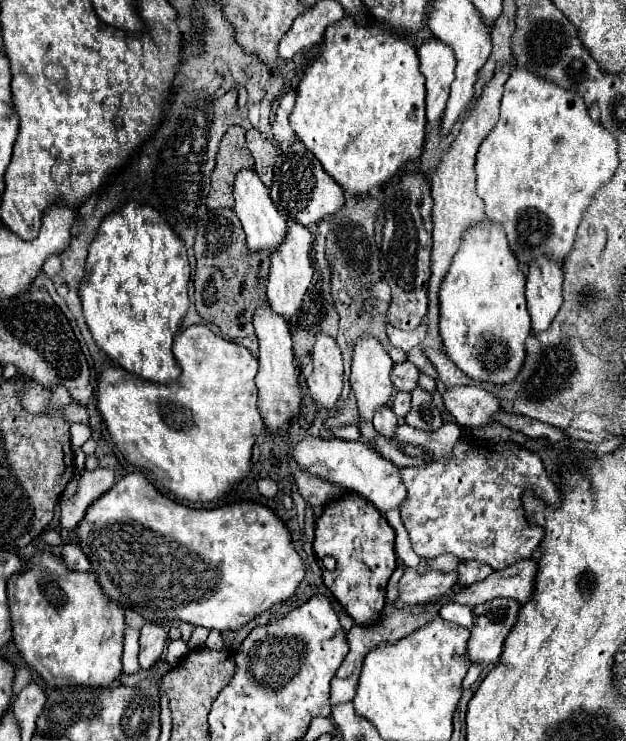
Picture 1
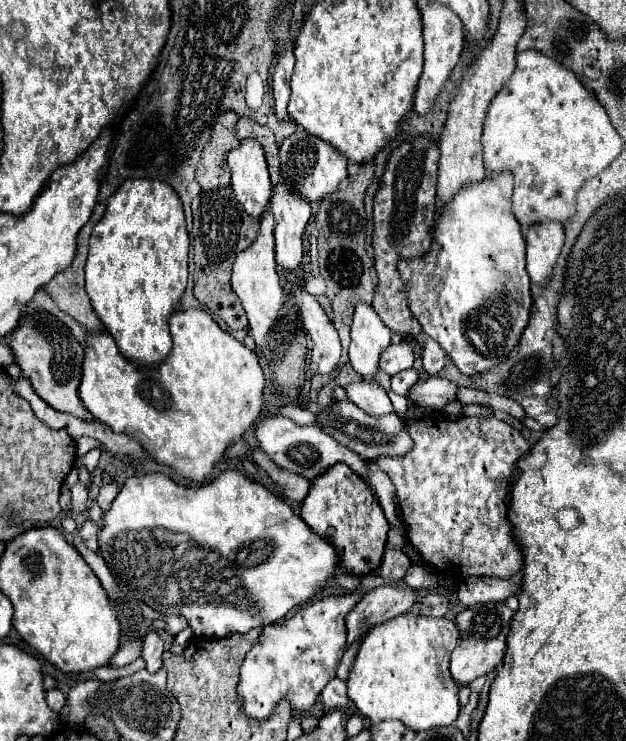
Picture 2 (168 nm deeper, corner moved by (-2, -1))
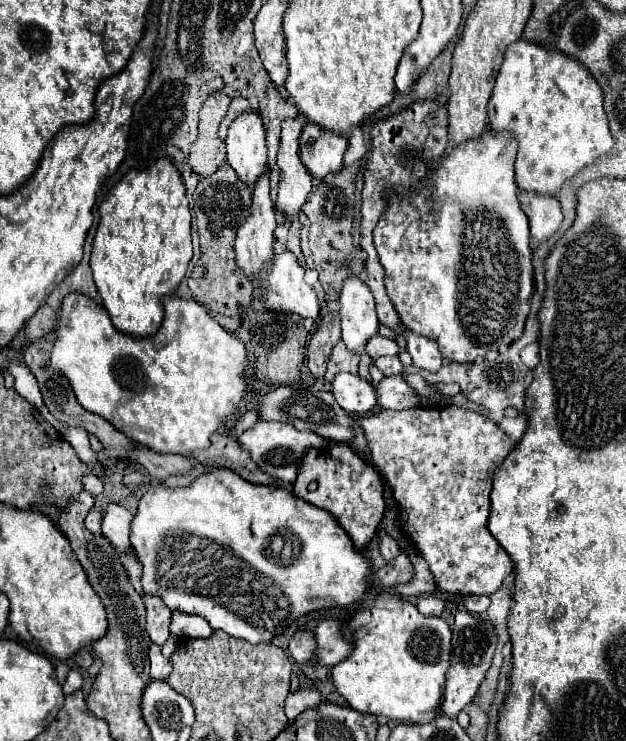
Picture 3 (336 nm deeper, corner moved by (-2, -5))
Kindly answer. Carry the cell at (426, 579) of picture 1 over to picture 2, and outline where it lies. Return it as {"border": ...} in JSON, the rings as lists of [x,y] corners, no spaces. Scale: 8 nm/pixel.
{"border":[[[380,586],[364,594],[364,598],[346,616],[346,632],[348,632],[346,648],[350,648],[372,626],[384,624],[394,616],[408,612],[416,604],[418,596],[420,594],[408,586],[406,588]]]}

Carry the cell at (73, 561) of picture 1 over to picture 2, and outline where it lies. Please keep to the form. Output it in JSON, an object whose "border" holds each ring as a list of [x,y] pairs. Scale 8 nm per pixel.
{"border":[[[86,520],[84,522],[84,526],[80,528],[80,534],[82,534],[82,538],[84,538],[84,542],[86,542],[86,546],[90,548],[90,550],[98,550],[98,542],[96,542],[96,536],[98,536],[98,526],[92,522],[92,520]]]}

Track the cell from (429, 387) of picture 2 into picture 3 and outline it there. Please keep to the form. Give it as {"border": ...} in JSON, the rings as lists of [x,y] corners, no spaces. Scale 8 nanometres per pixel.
{"border":[[[402,376],[384,378],[380,384],[376,384],[376,392],[378,392],[380,406],[388,410],[406,410],[406,408],[422,406],[420,396]]]}

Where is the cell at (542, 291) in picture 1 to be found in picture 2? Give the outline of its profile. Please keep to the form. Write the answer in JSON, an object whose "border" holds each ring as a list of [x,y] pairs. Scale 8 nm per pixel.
{"border":[[[546,220],[544,224],[532,224],[526,232],[526,270],[532,284],[546,286],[560,248],[564,244],[562,224]]]}

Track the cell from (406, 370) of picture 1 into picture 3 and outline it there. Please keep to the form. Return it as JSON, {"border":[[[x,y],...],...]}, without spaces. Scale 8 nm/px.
{"border":[[[374,336],[366,344],[366,352],[370,354],[372,360],[378,360],[380,356],[398,356],[398,344],[384,336]]]}

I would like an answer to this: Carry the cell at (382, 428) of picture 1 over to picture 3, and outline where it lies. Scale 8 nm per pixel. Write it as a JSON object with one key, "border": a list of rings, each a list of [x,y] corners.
{"border":[[[342,372],[336,374],[334,382],[332,382],[332,394],[336,398],[336,402],[354,414],[368,414],[378,406],[378,398],[376,398],[376,388],[362,380],[360,376]]]}

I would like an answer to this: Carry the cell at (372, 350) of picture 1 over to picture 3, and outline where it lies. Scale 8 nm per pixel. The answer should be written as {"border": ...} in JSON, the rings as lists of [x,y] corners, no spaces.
{"border":[[[350,276],[344,282],[340,294],[340,316],[342,316],[342,340],[346,348],[354,354],[364,352],[368,340],[378,334],[378,316],[372,300],[370,288],[360,280]]]}

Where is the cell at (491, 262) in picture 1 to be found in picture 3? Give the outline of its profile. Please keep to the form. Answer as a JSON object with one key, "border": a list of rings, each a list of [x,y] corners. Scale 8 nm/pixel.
{"border":[[[488,132],[478,142],[448,148],[436,172],[428,174],[408,198],[390,200],[374,230],[374,246],[386,270],[386,290],[398,316],[414,334],[436,340],[442,356],[458,364],[476,362],[492,348],[510,346],[522,336],[530,312],[532,250],[528,218],[518,202],[514,160],[516,140],[504,134]]]}

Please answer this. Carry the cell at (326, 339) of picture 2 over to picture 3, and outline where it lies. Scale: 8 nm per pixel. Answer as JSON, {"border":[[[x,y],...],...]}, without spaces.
{"border":[[[278,252],[274,256],[272,272],[264,276],[268,280],[268,306],[272,310],[282,308],[302,318],[320,318],[320,304],[316,292],[304,282],[304,268],[296,262],[292,252]]]}

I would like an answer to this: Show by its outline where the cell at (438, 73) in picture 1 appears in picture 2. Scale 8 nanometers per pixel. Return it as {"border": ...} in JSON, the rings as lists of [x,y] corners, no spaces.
{"border":[[[426,2],[426,6],[422,8],[422,22],[424,22],[424,70],[420,76],[420,84],[416,86],[414,110],[420,114],[426,114],[432,108],[434,98],[440,94],[444,82],[448,80],[452,68],[456,66],[460,58],[462,44],[464,44],[464,32],[462,32],[460,18],[450,8],[444,8],[444,4]]]}

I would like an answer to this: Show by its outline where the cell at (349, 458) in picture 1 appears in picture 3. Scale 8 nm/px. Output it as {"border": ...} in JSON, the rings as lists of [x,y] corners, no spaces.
{"border":[[[260,420],[252,428],[248,428],[242,436],[238,436],[238,442],[240,442],[242,448],[250,450],[252,460],[260,468],[264,468],[264,472],[276,476],[282,482],[290,482],[290,484],[296,482],[302,458],[306,456],[306,452],[310,448],[324,450],[324,448],[330,446],[328,440],[324,440],[322,436],[318,436],[314,432],[300,432],[292,424],[286,424],[286,422],[266,422],[266,420]]]}

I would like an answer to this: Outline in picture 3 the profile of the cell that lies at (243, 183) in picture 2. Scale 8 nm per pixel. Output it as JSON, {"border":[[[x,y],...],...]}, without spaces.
{"border":[[[258,112],[238,116],[226,136],[228,164],[238,174],[240,182],[254,188],[260,176],[268,170],[264,122]]]}

